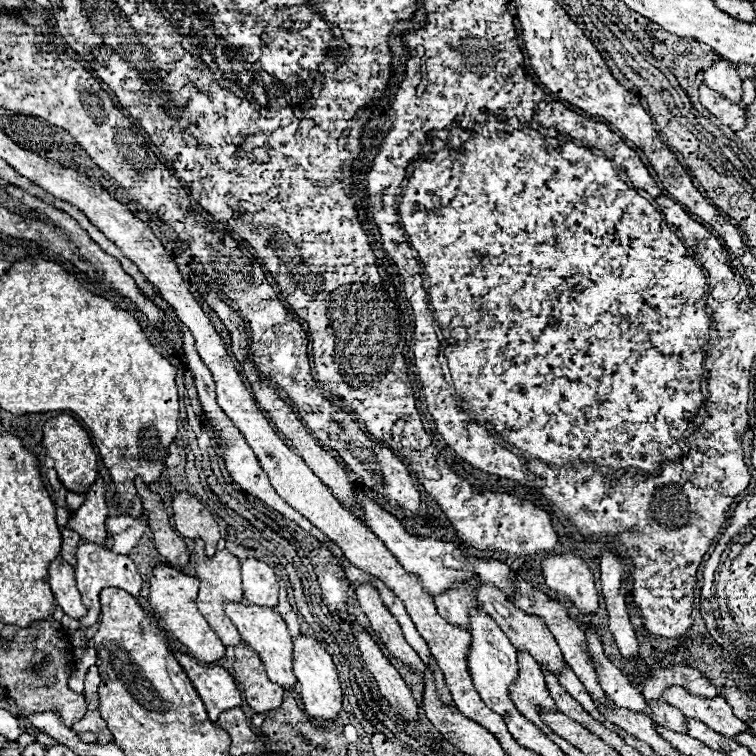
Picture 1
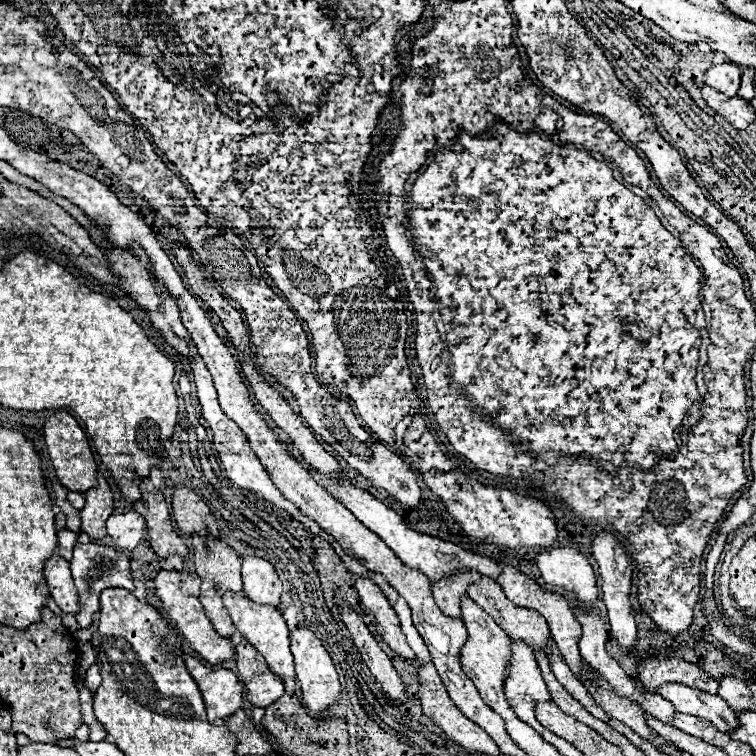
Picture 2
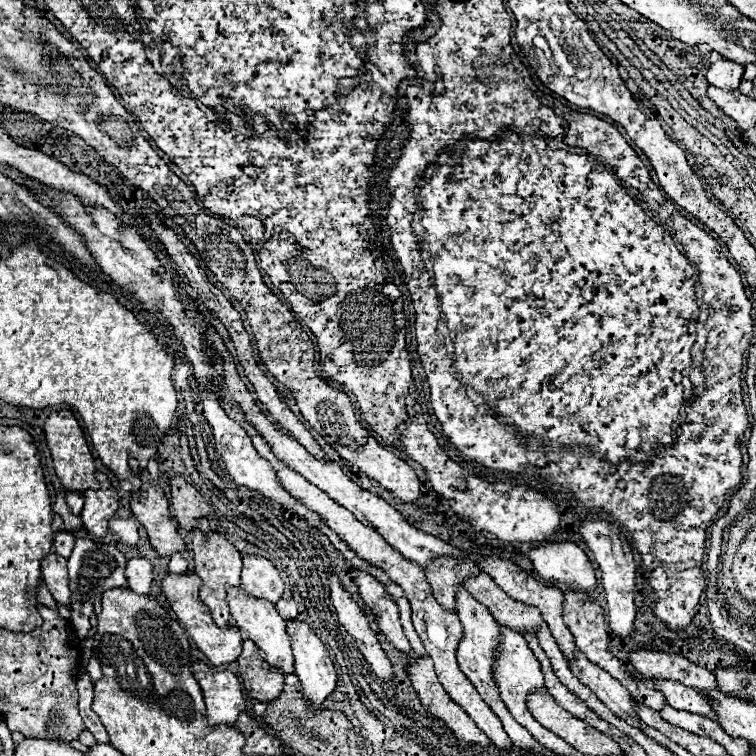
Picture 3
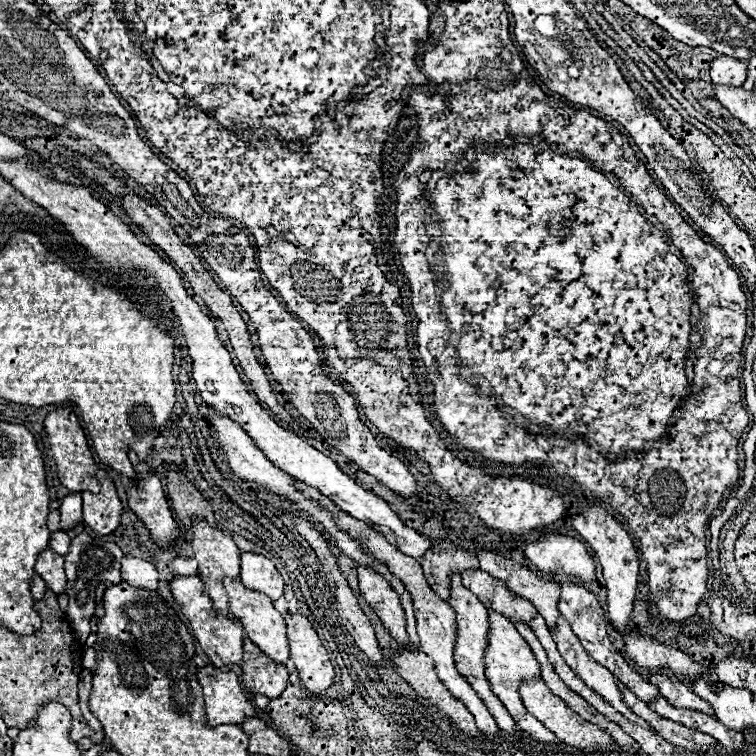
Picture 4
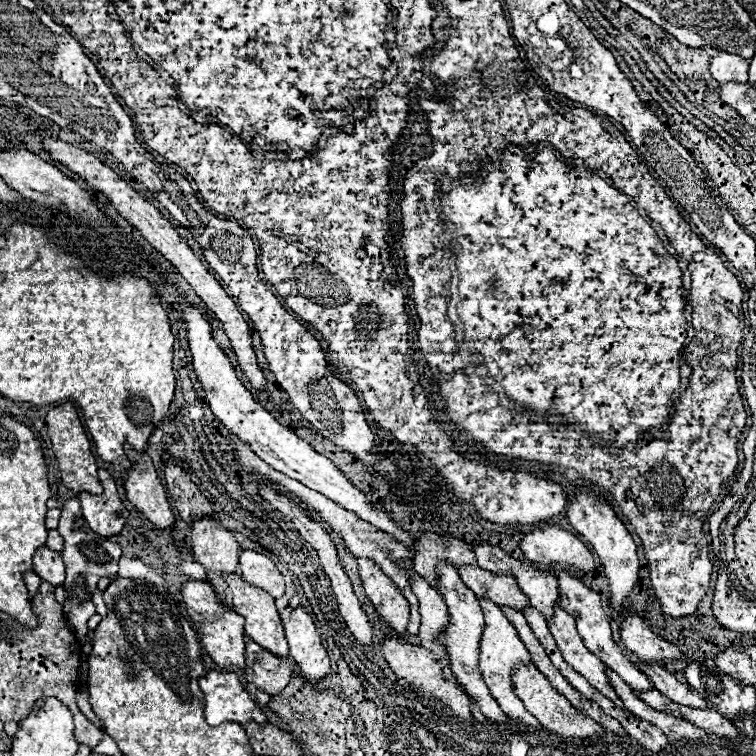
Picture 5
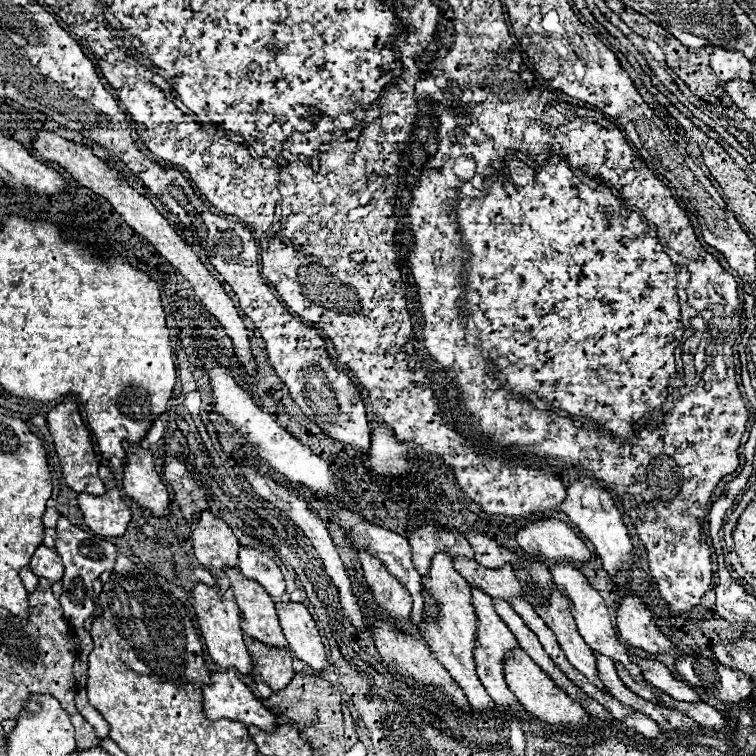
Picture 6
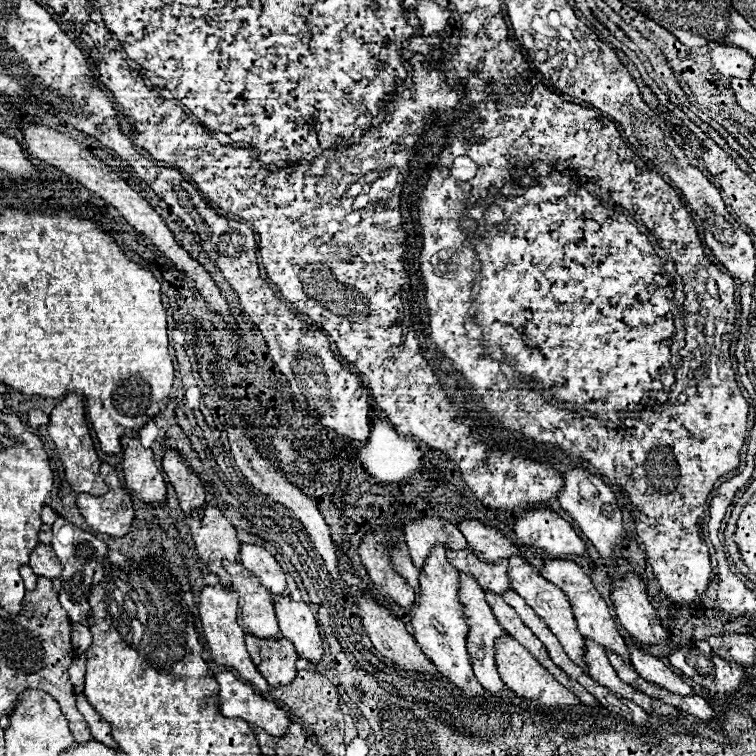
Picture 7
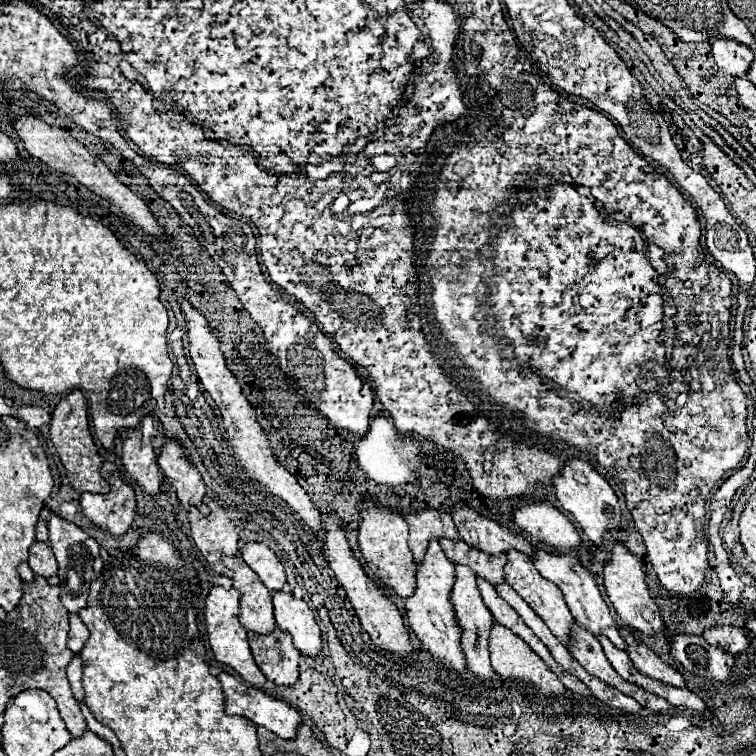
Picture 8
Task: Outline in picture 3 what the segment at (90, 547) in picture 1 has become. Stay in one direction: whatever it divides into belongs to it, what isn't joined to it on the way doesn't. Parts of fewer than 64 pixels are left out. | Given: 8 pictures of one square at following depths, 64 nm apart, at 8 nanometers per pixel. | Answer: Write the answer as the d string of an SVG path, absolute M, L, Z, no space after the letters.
M76 538L72 556L68 558L68 574L70 574L70 614L72 614L72 626L78 634L78 638L86 638L90 626L90 616L94 614L94 600L98 592L106 592L116 586L126 586L124 578L124 566L126 558L124 554L112 546L112 544L102 544L94 542L90 538Z

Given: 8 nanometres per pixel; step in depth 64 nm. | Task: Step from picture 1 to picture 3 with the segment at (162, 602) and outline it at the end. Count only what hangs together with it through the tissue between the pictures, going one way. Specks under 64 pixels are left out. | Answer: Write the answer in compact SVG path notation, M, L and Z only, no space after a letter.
M168 574L162 580L162 590L164 596L168 598L172 610L176 612L178 622L184 626L184 630L194 638L196 646L210 658L210 662L214 666L222 666L222 664L230 664L234 662L240 654L242 654L242 636L240 630L234 626L226 626L226 628L218 628L218 624L214 624L212 614L208 612L208 606L200 600L198 596L198 588L200 588L200 578L196 574Z

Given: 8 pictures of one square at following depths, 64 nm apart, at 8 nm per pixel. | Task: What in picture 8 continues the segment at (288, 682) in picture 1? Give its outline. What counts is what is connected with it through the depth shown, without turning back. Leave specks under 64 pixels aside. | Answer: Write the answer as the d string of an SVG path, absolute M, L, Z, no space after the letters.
M224 556L226 568L232 572L234 588L240 592L240 624L258 634L274 630L272 592L258 580L240 556Z

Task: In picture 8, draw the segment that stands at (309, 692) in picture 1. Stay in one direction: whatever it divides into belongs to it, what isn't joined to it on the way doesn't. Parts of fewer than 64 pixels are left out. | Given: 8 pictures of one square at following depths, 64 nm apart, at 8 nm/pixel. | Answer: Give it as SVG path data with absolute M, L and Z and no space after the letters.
M274 592L274 620L276 624L290 632L294 646L300 648L304 656L316 656L322 650L320 628L314 620L314 612L304 600L296 600L290 592Z

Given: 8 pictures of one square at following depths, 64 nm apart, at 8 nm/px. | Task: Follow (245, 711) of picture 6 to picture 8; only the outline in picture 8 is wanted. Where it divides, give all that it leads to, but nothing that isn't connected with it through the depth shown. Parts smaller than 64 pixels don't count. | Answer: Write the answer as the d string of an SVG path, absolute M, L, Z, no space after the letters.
M220 674L218 680L222 682L222 690L224 690L224 696L226 696L226 714L230 714L230 716L234 716L234 714L236 716L244 716L244 718L252 720L256 726L266 726L270 732L274 732L276 736L286 738L286 740L290 740L290 738L296 736L296 730L302 724L302 718L300 718L300 714L298 714L296 708L292 708L286 702L276 700L276 698L260 692L258 688L240 684L230 674Z

